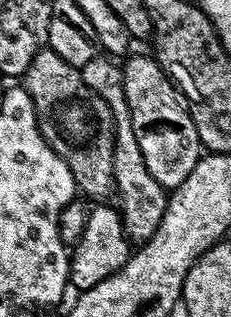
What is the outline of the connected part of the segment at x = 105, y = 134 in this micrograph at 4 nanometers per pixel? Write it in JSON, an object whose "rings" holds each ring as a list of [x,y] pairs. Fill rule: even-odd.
{"rings":[[[49,47],[41,48],[29,63],[25,88],[33,99],[39,130],[53,151],[65,159],[75,180],[76,190],[87,199],[107,199],[107,196],[112,196],[115,193],[115,118],[105,99],[92,91],[76,66],[65,63],[65,59],[61,59],[61,55]]]}

